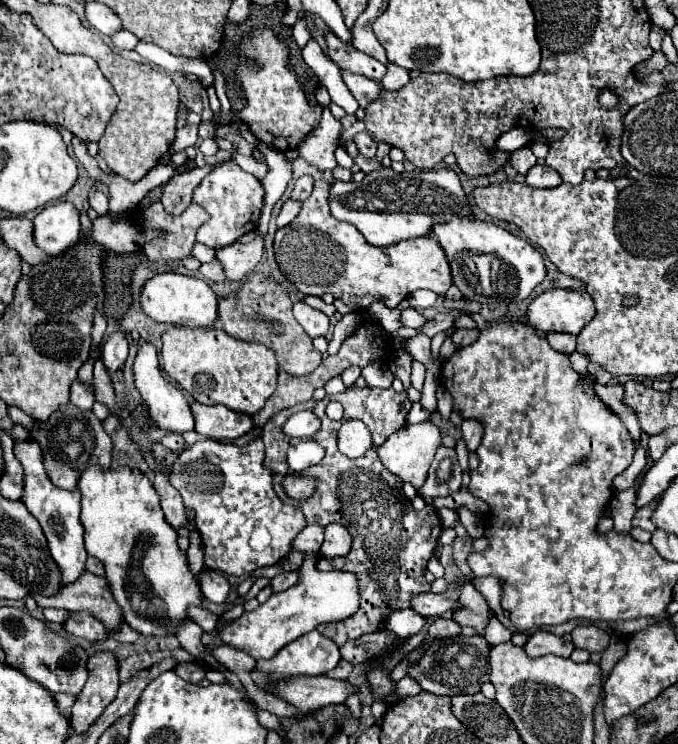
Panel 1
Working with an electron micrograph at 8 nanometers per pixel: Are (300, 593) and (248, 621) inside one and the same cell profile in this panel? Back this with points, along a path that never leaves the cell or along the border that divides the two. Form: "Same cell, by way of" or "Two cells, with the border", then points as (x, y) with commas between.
Same cell, by way of (266, 617)

